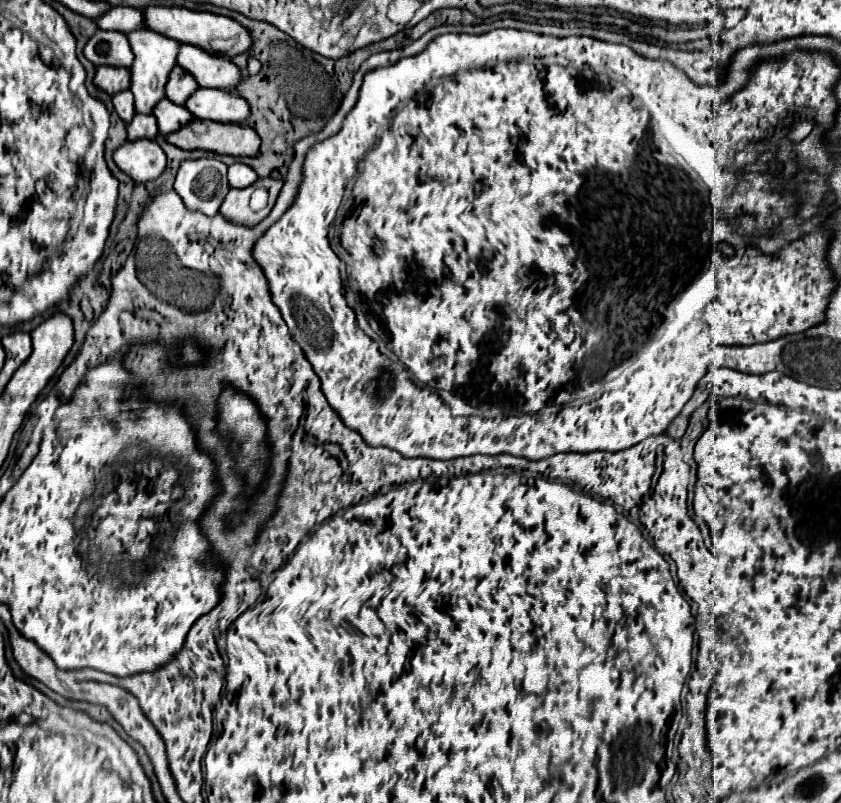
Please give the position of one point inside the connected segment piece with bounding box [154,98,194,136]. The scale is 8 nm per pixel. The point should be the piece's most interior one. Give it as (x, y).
(170, 117)

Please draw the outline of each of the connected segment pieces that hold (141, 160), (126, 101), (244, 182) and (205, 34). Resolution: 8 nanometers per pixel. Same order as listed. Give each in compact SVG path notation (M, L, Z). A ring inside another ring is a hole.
M134 140L114 152L114 162L140 184L156 180L164 172L166 154L156 140Z
M130 90L118 92L118 94L114 94L112 102L114 102L114 108L116 108L118 116L128 124L134 118L134 114L136 114L136 110L132 106L132 92Z
M232 164L228 168L228 182L232 188L246 188L258 180L258 174L248 164Z
M150 6L144 8L146 16L146 28L154 30L158 34L164 34L168 38L176 38L184 44L194 44L204 48L210 54L222 54L222 56L238 56L250 50L252 46L252 34L242 24L238 24L232 18L212 14L212 12L198 12L188 8L168 8L168 6Z

